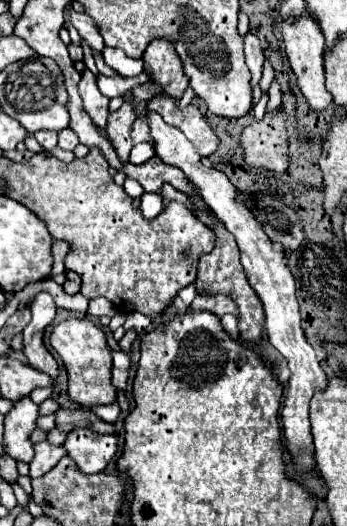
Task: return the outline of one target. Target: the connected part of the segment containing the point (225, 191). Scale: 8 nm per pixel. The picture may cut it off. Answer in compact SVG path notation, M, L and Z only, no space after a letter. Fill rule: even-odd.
M147 113L145 117L147 117L149 127L151 127L151 137L157 143L155 153L165 163L183 169L185 177L199 189L199 195L207 201L207 205L211 205L217 219L221 219L223 225L233 233L235 241L241 249L241 263L245 267L249 285L253 287L253 291L257 293L257 297L263 303L267 339L289 361L291 377L289 377L289 387L287 387L287 395L285 395L283 409L281 409L281 421L283 421L283 431L285 431L285 443L287 443L289 453L293 455L293 461L301 469L307 471L313 465L313 457L307 451L307 445L313 443L311 425L309 425L309 401L311 401L311 397L317 389L325 389L327 375L321 369L317 357L315 357L315 349L307 343L307 339L303 335L299 305L297 305L297 297L295 297L295 293L297 293L295 291L295 279L293 279L289 267L285 265L287 263L285 255L263 233L263 229L257 223L257 219L253 217L253 213L239 203L239 199L241 199L239 191L237 191L237 187L231 185L231 181L225 177L225 173L217 171L215 167L205 165L201 161L199 153L195 151L195 147L191 145L191 141L183 133L179 133L177 127L167 125L159 117L159 113Z

